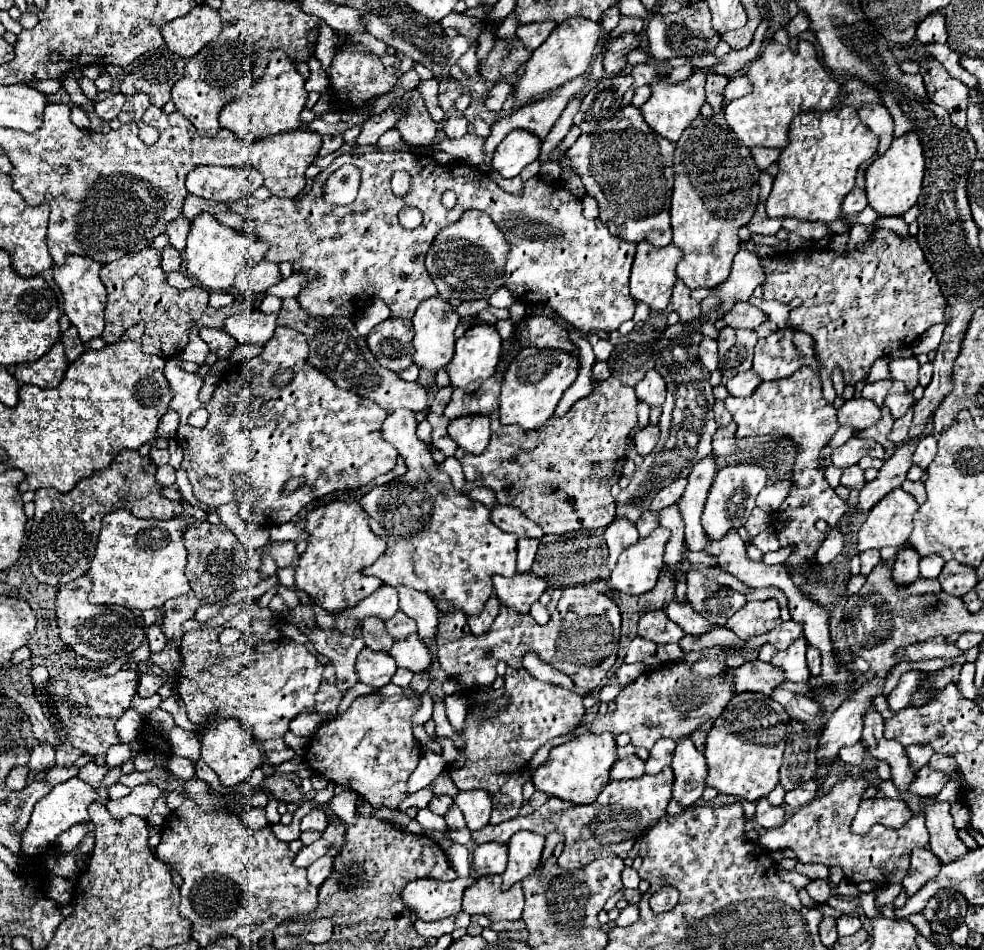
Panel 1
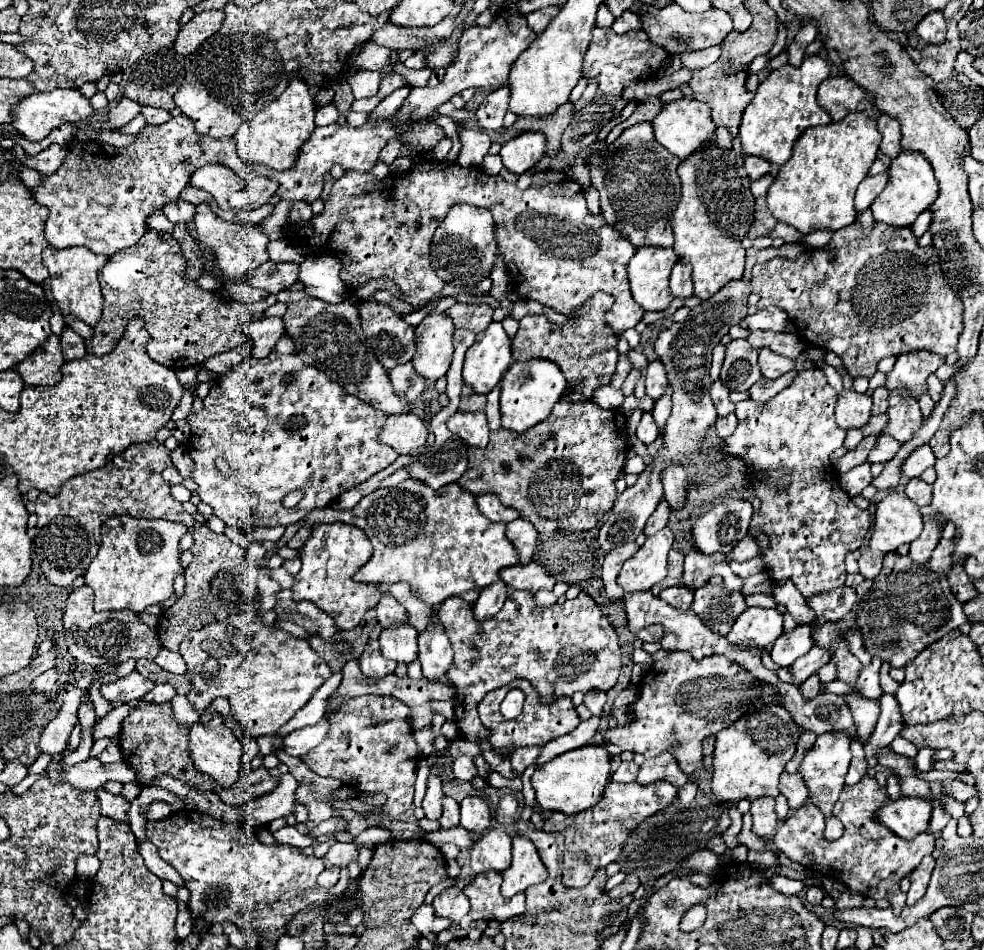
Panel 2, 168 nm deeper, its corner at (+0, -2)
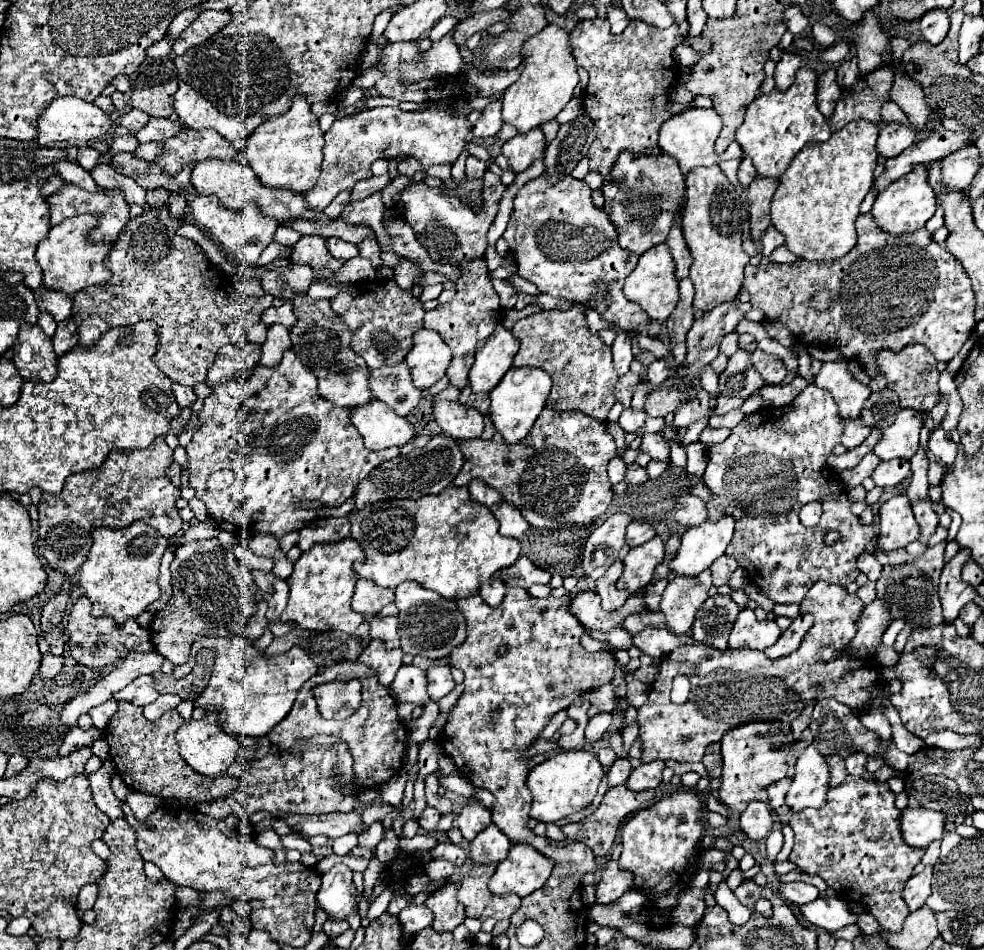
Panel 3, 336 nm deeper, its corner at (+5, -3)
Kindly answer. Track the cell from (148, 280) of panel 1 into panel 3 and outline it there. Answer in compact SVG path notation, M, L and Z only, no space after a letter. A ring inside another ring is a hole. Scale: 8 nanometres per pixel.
M167 205L149 207L149 209L143 211L143 215L131 219L131 221L123 227L123 231L119 233L119 237L117 237L113 249L109 251L109 269L111 269L109 281L103 283L103 285L93 285L93 287L87 287L85 291L79 291L79 295L73 297L73 311L71 311L71 317L77 321L77 327L79 327L79 343L81 343L83 347L91 347L101 335L105 335L105 333L107 333L109 329L113 329L113 327L119 327L119 325L133 325L133 323L137 323L137 321L141 321L141 319L151 319L151 321L155 321L157 327L159 327L159 351L157 351L157 357L155 357L157 367L159 367L163 373L167 373L167 375L171 377L171 381L181 383L181 385L195 387L195 385L199 385L199 383L203 383L203 381L207 379L207 371L209 371L209 367L213 365L219 347L223 347L223 345L227 345L227 343L259 343L259 345L261 345L261 341L265 343L267 325L261 323L261 313L263 313L267 307L271 307L273 297L265 295L265 297L261 297L261 299L255 299L255 297L247 297L247 299L245 299L243 293L239 293L239 291L233 289L233 285L231 285L231 281L227 279L227 275L225 275L221 269L217 269L215 265L211 265L211 261L205 257L205 253L199 249L197 243L193 243L191 239L185 239L185 237L177 235L177 229L179 229L181 225L183 225L183 217L171 219Z

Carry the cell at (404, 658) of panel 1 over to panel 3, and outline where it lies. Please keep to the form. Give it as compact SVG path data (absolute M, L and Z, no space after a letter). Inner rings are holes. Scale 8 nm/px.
M367 615L367 621L371 625L369 637L371 639L381 639L385 641L387 649L397 649L399 647L399 637L397 637L397 617L381 617L377 615Z

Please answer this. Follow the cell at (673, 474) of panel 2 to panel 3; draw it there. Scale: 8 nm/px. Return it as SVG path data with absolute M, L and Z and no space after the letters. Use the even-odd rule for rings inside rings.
M645 433L641 451L647 451L653 459L667 459L669 457L669 443L661 437L661 433Z

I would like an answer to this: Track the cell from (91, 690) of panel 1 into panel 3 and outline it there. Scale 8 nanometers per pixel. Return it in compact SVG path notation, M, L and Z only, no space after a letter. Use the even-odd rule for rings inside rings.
M141 675L139 679L131 681L125 689L113 694L116 701L126 700L137 707L145 707L145 705L153 703L157 697L159 697L159 693L155 691L151 675Z

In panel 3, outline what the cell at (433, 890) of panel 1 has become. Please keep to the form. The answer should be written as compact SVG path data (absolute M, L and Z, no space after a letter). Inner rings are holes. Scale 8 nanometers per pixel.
M447 883L443 885L441 889L433 891L425 905L433 911L435 919L433 919L433 929L437 933L443 933L443 931L453 931L457 925L463 923L465 919L465 907L457 901L457 885L453 883Z

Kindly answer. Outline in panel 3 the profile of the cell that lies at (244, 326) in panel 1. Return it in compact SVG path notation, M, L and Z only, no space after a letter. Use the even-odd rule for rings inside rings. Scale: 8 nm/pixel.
M271 325L267 333L267 341L263 343L263 355L261 355L261 365L265 367L277 367L283 359L283 353L291 349L291 339L289 339L289 329L285 325Z

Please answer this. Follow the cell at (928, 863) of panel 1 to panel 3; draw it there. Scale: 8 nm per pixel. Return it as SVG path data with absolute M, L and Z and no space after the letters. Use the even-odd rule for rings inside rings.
M925 867L921 873L913 875L905 889L903 889L903 899L909 907L909 911L917 911L919 907L925 905L929 893L931 893L931 877L933 877L933 867Z

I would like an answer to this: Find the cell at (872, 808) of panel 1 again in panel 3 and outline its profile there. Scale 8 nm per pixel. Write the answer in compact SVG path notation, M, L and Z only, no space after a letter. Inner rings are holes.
M905 809L901 813L901 833L911 847L929 847L933 841L943 839L947 815L929 809Z

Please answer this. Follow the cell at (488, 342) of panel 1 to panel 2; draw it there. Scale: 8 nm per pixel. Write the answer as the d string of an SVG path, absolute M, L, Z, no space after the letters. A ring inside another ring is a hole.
M492 322L484 332L476 336L476 342L468 348L466 360L464 360L464 384L472 386L476 394L488 394L502 378L506 368L512 364L512 352L510 352L510 338L504 332L500 322Z

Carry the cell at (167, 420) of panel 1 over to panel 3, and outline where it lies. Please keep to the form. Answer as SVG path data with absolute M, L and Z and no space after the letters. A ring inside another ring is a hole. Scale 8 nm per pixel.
M173 385L173 395L177 399L177 403L183 407L191 407L195 403L195 393L193 393L193 387L185 387L185 385Z

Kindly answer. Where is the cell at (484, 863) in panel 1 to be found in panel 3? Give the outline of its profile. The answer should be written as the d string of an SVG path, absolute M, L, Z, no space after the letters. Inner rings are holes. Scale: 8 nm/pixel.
M491 823L471 841L471 859L481 865L497 865L507 857L509 849L509 837L497 825Z

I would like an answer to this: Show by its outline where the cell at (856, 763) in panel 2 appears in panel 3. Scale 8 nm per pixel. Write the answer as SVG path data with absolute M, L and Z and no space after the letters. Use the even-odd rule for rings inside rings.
M831 755L827 757L827 765L829 765L829 787L837 787L845 781L845 761L839 755Z

